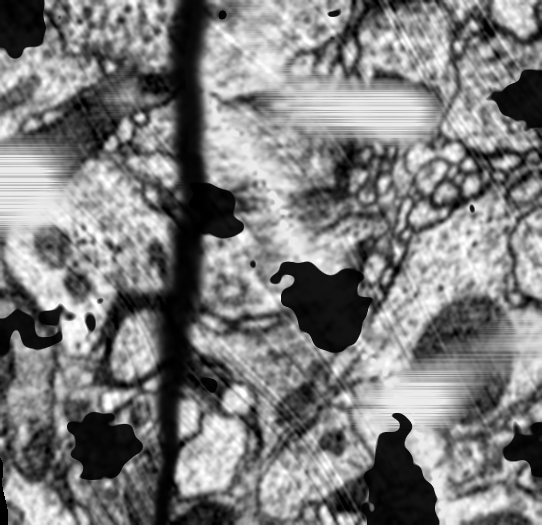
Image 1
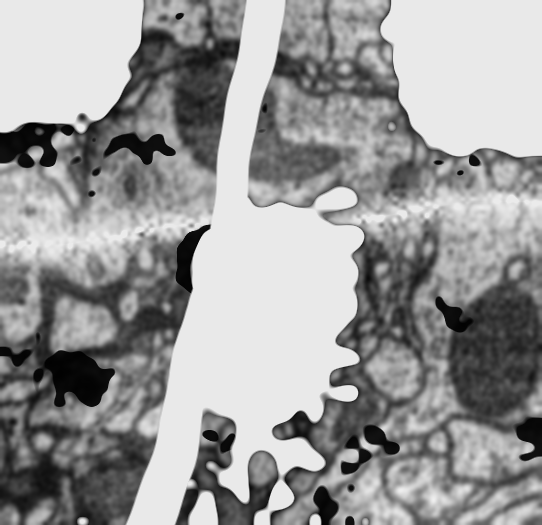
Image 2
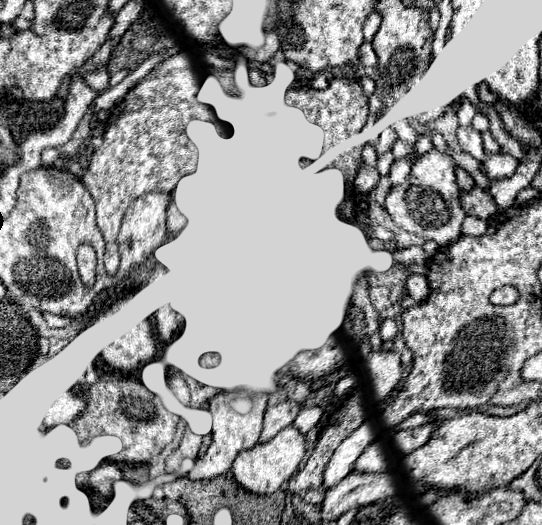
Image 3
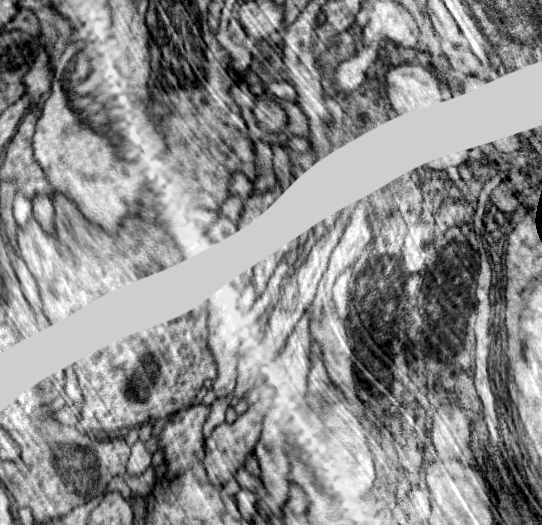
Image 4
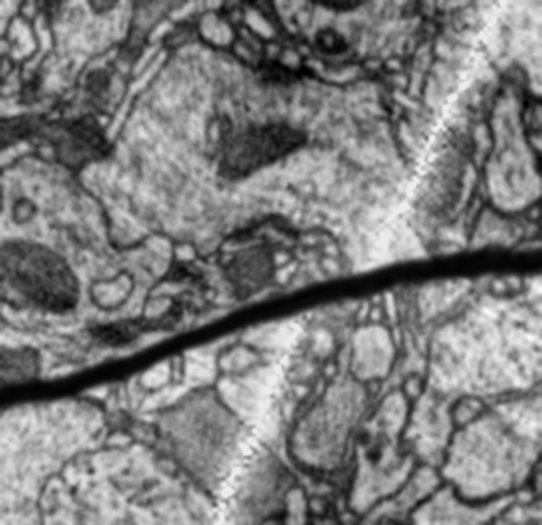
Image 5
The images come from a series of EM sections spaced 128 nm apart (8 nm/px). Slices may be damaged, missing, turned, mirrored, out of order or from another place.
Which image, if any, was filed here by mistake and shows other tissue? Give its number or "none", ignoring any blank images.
4

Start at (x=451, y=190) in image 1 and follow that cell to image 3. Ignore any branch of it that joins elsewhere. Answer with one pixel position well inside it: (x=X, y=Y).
(x=479, y=204)

